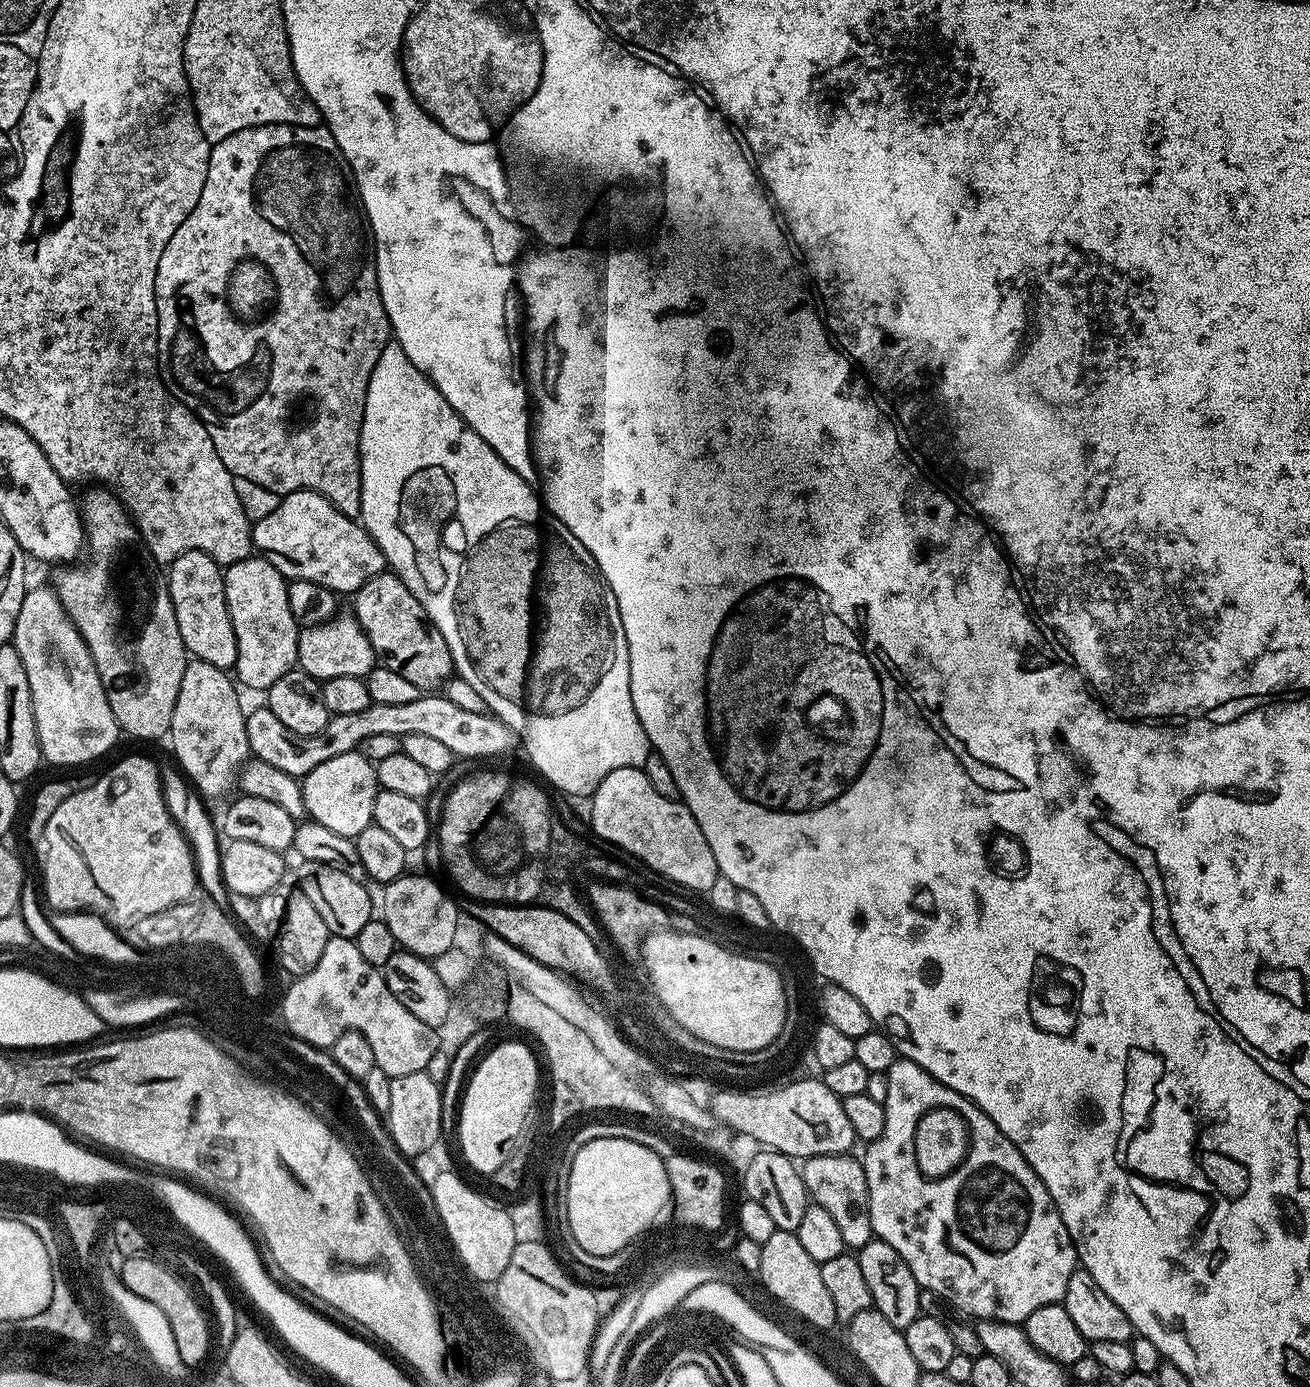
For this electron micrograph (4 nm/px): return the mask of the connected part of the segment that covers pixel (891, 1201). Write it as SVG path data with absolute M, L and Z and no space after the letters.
M897 1058L888 1068L887 1074L890 1086L886 1090L886 1102L883 1105L882 1134L865 1147L868 1149L865 1150L864 1156L862 1155L873 1237L894 1246L902 1262L910 1266L910 1274L914 1274L921 1288L934 1290L934 1294L948 1301L955 1311L965 1317L975 1318L977 1321L997 1320L1007 1324L1023 1325L1024 1321L1030 1318L1030 1314L1034 1314L1034 1310L1061 1303L1066 1294L1066 1286L1070 1282L1070 1274L1074 1274L1078 1266L1076 1247L1066 1230L1066 1222L1062 1222L1062 1214L1058 1214L1058 1206L1054 1206L1054 1198L1050 1198L1042 1178L1038 1178L1038 1174L1029 1166L1024 1155L1014 1146L1014 1142L1010 1142L1010 1138L1006 1138L1006 1134L998 1130L996 1123L985 1112L980 1111L962 1094L935 1080L925 1068L918 1066L913 1060Z

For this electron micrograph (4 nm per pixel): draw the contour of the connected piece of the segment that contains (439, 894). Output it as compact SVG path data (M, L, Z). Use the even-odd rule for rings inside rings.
M405 874L383 885L382 892L382 919L386 926L390 926L390 934L394 934L397 945L403 951L425 958L435 958L443 952L449 952L457 943L456 931L460 928L461 909L430 877Z

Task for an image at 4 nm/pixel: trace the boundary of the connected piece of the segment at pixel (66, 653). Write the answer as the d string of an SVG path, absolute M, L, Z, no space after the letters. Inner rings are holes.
M29 587L25 591L11 643L15 644L22 658L22 666L26 666L41 757L52 764L84 764L87 760L96 760L106 755L115 746L116 736L121 735L120 726L114 718L114 710L110 710L108 691L104 689L102 678L94 666L94 658L51 587Z

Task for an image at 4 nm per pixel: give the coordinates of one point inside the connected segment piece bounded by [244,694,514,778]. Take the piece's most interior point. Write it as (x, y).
(475, 735)

